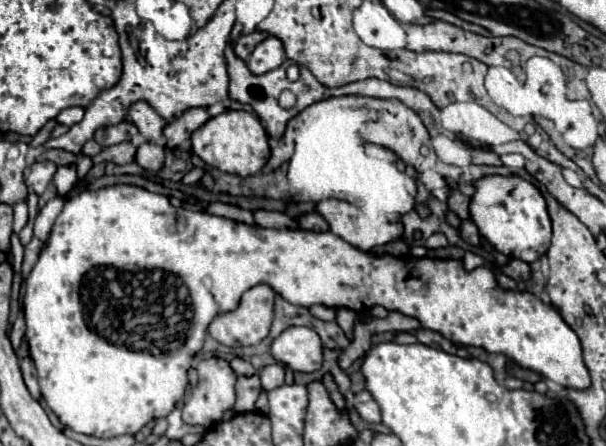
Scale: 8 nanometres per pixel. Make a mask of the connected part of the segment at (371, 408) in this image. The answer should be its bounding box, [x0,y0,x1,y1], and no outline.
[355,391,381,423]

